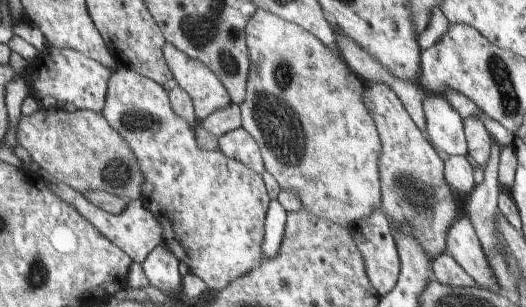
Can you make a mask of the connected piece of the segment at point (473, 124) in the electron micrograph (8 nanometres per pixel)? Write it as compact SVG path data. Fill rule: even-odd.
M473 116L462 119L462 128L466 153L479 165L479 168L483 168L483 165L487 163L487 157L489 157L489 143L493 139L487 134L480 119Z

